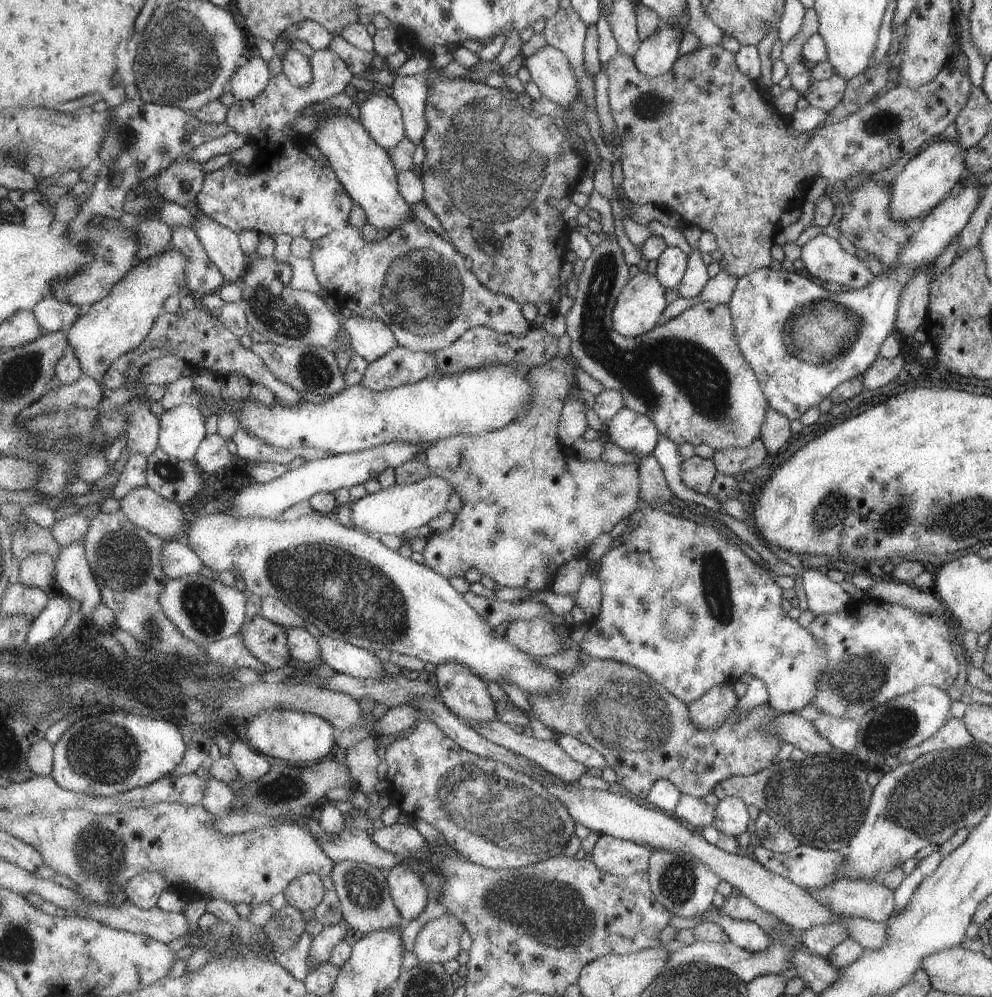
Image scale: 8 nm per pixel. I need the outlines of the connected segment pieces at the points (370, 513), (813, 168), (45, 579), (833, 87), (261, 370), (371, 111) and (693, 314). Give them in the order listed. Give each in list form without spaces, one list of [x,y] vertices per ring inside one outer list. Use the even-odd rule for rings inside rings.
[[[430,475],[419,483],[409,486],[396,484],[391,488],[381,489],[376,494],[366,495],[350,506],[350,519],[353,527],[363,529],[374,536],[404,536],[405,532],[419,529],[434,520],[441,512],[445,512],[445,506],[453,492],[455,488],[449,480]]]
[[[720,45],[703,46],[688,52],[683,56],[679,56],[675,63],[671,66],[667,73],[661,76],[648,78],[641,76],[635,69],[633,58],[616,54],[609,58],[609,62],[604,66],[605,75],[609,82],[607,87],[607,98],[609,99],[609,110],[611,118],[617,127],[617,133],[620,138],[617,155],[621,163],[621,172],[623,180],[620,182],[620,188],[629,202],[636,205],[651,203],[659,209],[675,211],[687,226],[693,225],[698,227],[700,231],[711,232],[715,236],[717,251],[721,252],[721,260],[719,266],[725,270],[727,274],[733,274],[739,279],[741,276],[750,274],[759,268],[766,268],[771,264],[770,250],[774,245],[775,232],[777,232],[777,220],[779,214],[787,208],[797,207],[803,202],[803,196],[807,187],[813,179],[821,177],[830,184],[835,181],[845,181],[851,176],[864,173],[871,175],[881,172],[891,166],[891,162],[895,162],[897,158],[905,156],[907,152],[917,150],[925,140],[929,140],[931,136],[939,134],[947,124],[953,122],[953,118],[957,116],[957,112],[962,111],[966,106],[966,100],[970,96],[972,87],[969,81],[967,71],[953,68],[947,64],[942,71],[934,77],[930,83],[923,84],[923,87],[913,90],[907,86],[897,85],[893,90],[881,93],[879,98],[871,100],[862,108],[857,108],[855,112],[851,112],[850,116],[845,116],[843,120],[839,120],[834,124],[827,124],[795,136],[795,128],[792,128],[792,120],[787,115],[779,115],[777,108],[773,106],[771,97],[763,88],[759,88],[756,80],[751,80],[749,76],[744,76],[737,69],[734,62],[734,55],[723,49]]]
[[[33,554],[20,564],[18,582],[31,588],[48,589],[56,576],[56,560],[51,554]]]
[[[832,74],[827,80],[811,81],[804,98],[813,108],[819,108],[819,110],[829,113],[843,98],[845,87],[845,78]]]
[[[198,306],[194,310],[179,309],[174,314],[163,312],[158,320],[155,320],[154,328],[147,334],[147,339],[141,346],[127,352],[111,364],[103,386],[109,390],[132,386],[141,380],[147,364],[151,364],[153,360],[159,360],[163,356],[171,356],[171,354],[189,362],[195,371],[211,370],[221,379],[227,378],[229,374],[235,372],[242,374],[250,383],[265,386],[272,392],[275,402],[281,406],[297,406],[297,404],[305,402],[301,391],[279,380],[258,353],[250,348],[245,348],[241,344],[241,340],[233,332],[230,332],[220,319],[213,317],[204,306]]]
[[[369,93],[361,105],[359,118],[371,138],[387,151],[397,148],[406,138],[406,121],[392,96]]]
[[[613,236],[599,237],[601,242],[593,248],[591,256],[583,264],[573,308],[566,315],[567,336],[573,343],[573,353],[579,358],[583,373],[603,385],[603,389],[619,392],[623,398],[623,407],[649,417],[658,434],[667,436],[676,445],[687,442],[693,446],[706,444],[713,450],[724,450],[731,447],[745,448],[759,439],[769,402],[750,364],[747,364],[735,344],[729,305],[704,301],[683,310],[675,318],[651,328],[643,335],[623,337],[615,333],[610,322],[610,312],[617,296],[630,280],[629,266]]]

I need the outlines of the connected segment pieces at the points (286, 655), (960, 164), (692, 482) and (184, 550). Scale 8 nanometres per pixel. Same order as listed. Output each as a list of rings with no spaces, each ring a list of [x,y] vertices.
[[[261,615],[253,617],[251,620],[247,619],[240,634],[243,636],[247,648],[251,650],[251,654],[263,663],[263,665],[266,664],[271,669],[289,666],[288,662],[293,659],[287,630]]]
[[[949,140],[933,141],[923,152],[916,153],[911,160],[903,166],[895,182],[890,188],[890,217],[904,224],[921,216],[921,212],[927,211],[940,203],[941,197],[949,192],[955,183],[959,182],[965,173],[965,161],[959,156],[957,142]]]
[[[691,456],[687,460],[682,460],[679,468],[679,478],[685,488],[697,492],[697,494],[707,494],[709,486],[715,478],[716,470],[711,459]]]
[[[185,540],[166,541],[163,548],[163,566],[169,578],[200,575],[205,562]]]

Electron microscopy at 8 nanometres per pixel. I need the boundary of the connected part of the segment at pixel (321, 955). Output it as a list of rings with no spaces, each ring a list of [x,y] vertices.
[[[343,918],[339,924],[325,927],[319,935],[315,937],[311,951],[310,961],[311,970],[317,966],[330,963],[333,950],[345,941],[345,936],[349,932],[350,926]]]

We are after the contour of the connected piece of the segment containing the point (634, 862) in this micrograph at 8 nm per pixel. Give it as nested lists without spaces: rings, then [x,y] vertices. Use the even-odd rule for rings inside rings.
[[[599,835],[590,853],[591,861],[602,872],[627,877],[650,868],[650,857],[654,855],[655,848],[649,844]]]

